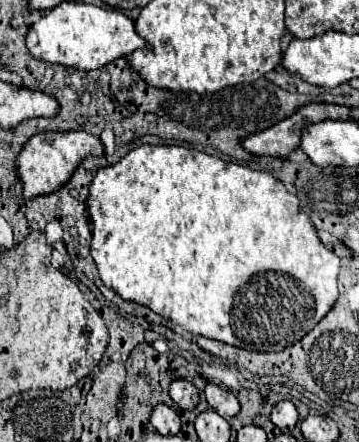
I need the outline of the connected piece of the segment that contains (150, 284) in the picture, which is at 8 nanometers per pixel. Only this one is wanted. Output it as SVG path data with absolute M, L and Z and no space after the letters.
M142 144L128 152L118 164L114 166L104 166L98 168L90 192L86 198L86 206L90 212L92 220L92 244L90 244L90 254L98 266L98 274L104 282L104 286L112 288L116 294L120 294L122 300L136 302L140 306L146 306L154 310L156 314L178 322L184 330L220 340L230 346L238 346L244 350L258 350L258 352L280 352L294 342L298 342L304 334L308 334L322 318L324 314L334 306L338 298L338 288L336 288L336 278L340 272L340 258L328 250L320 238L316 236L316 230L308 216L300 212L298 208L298 198L290 194L284 184L272 176L272 172L262 172L262 170L250 170L246 166L234 164L234 162L224 162L216 156L210 156L200 150L184 148L184 146L160 146L160 144Z

